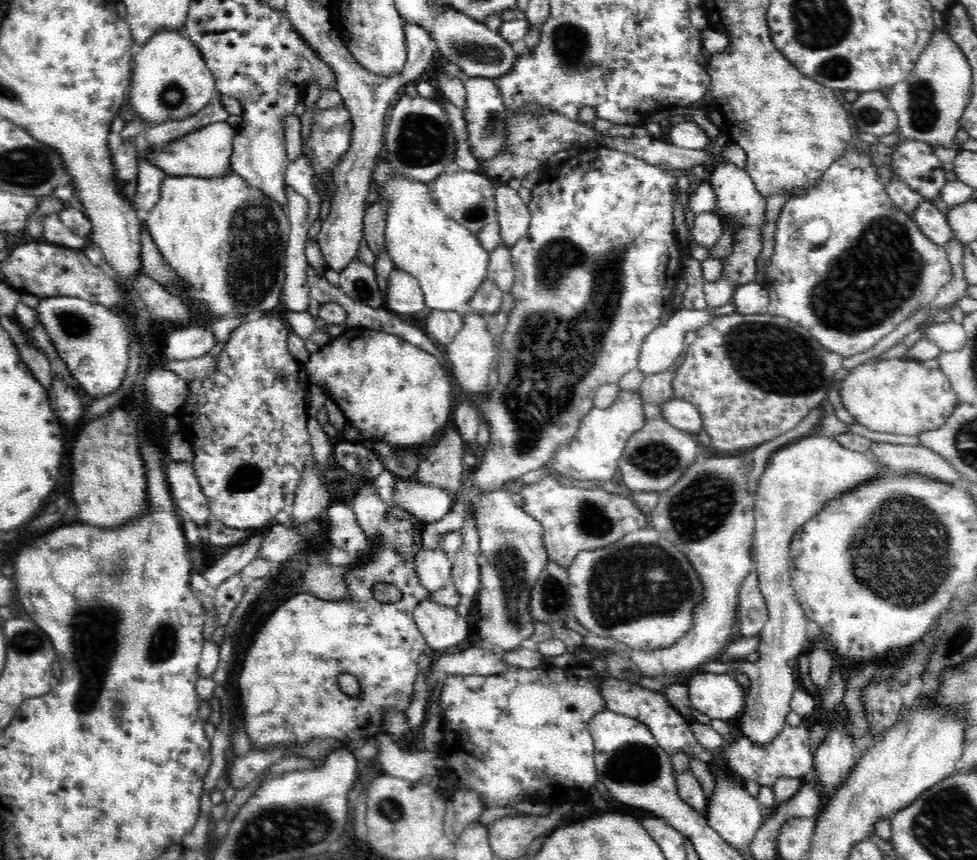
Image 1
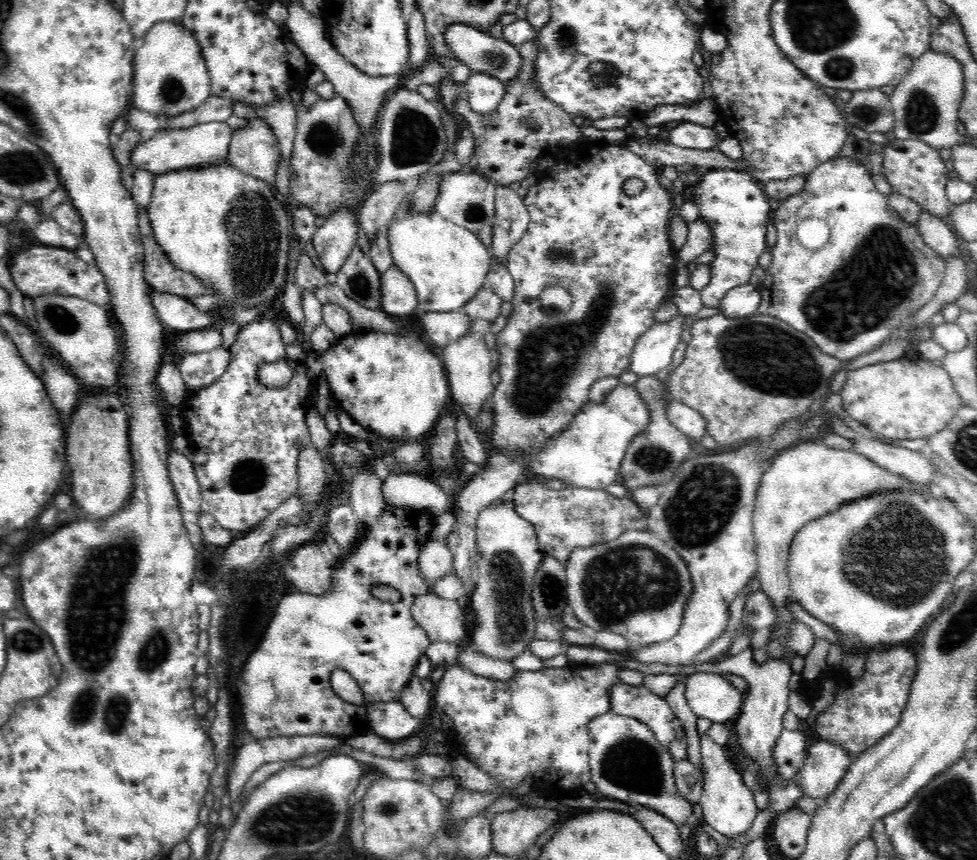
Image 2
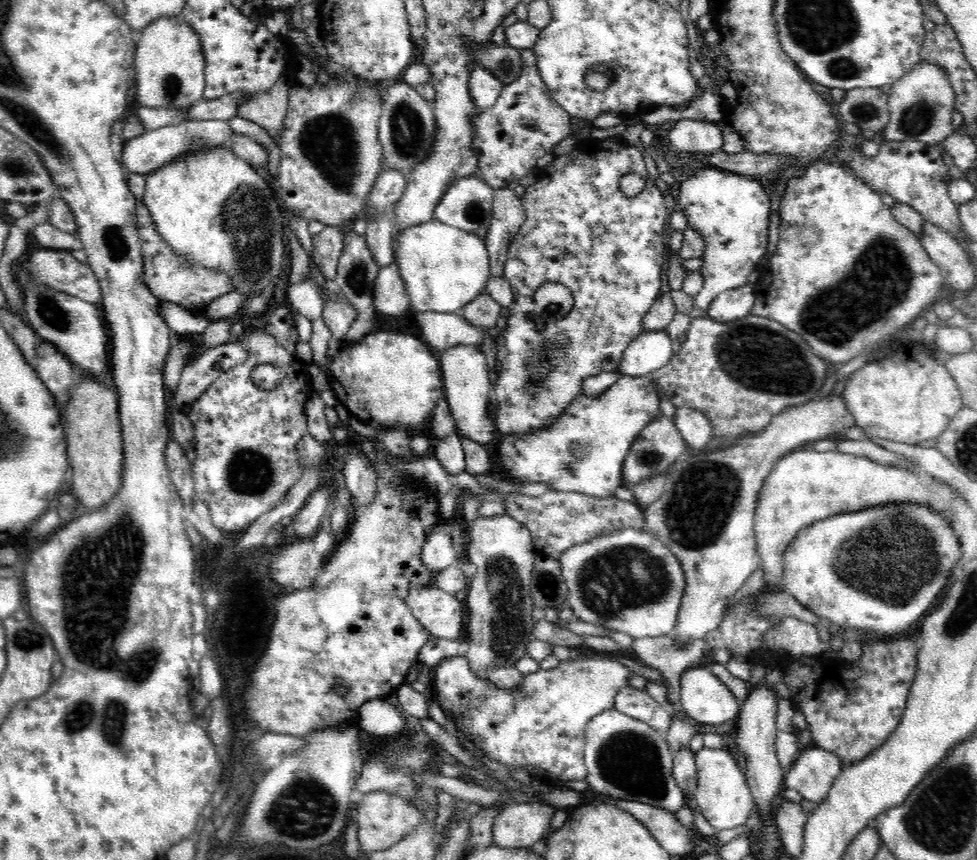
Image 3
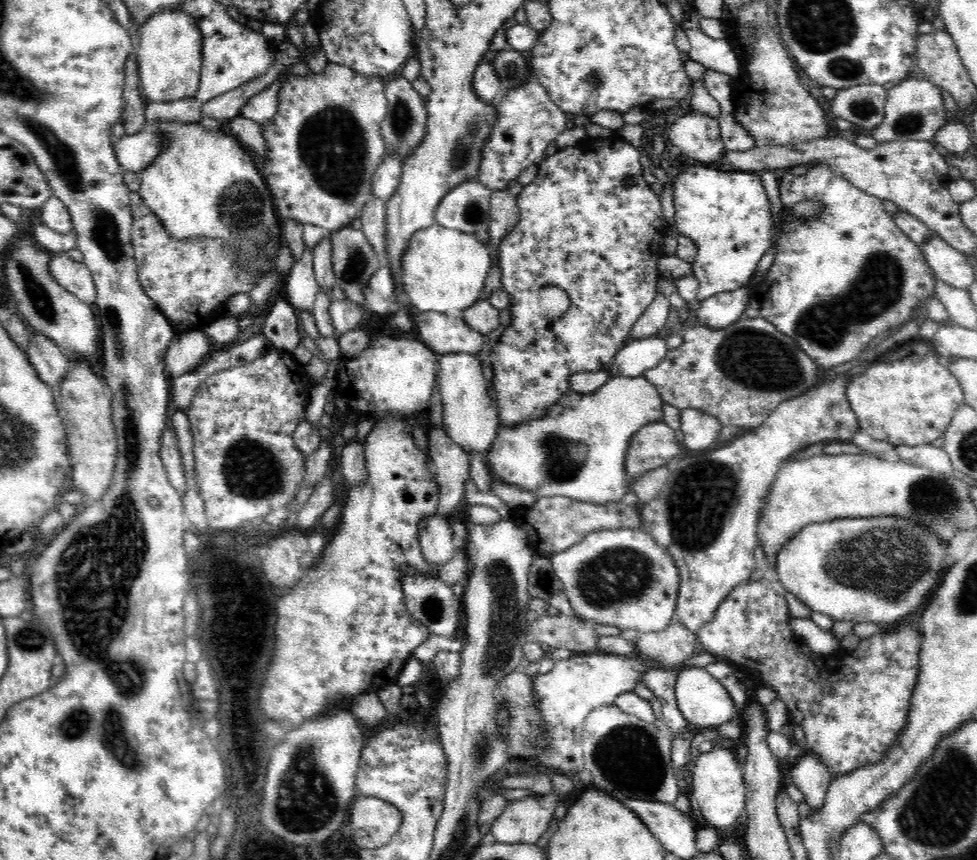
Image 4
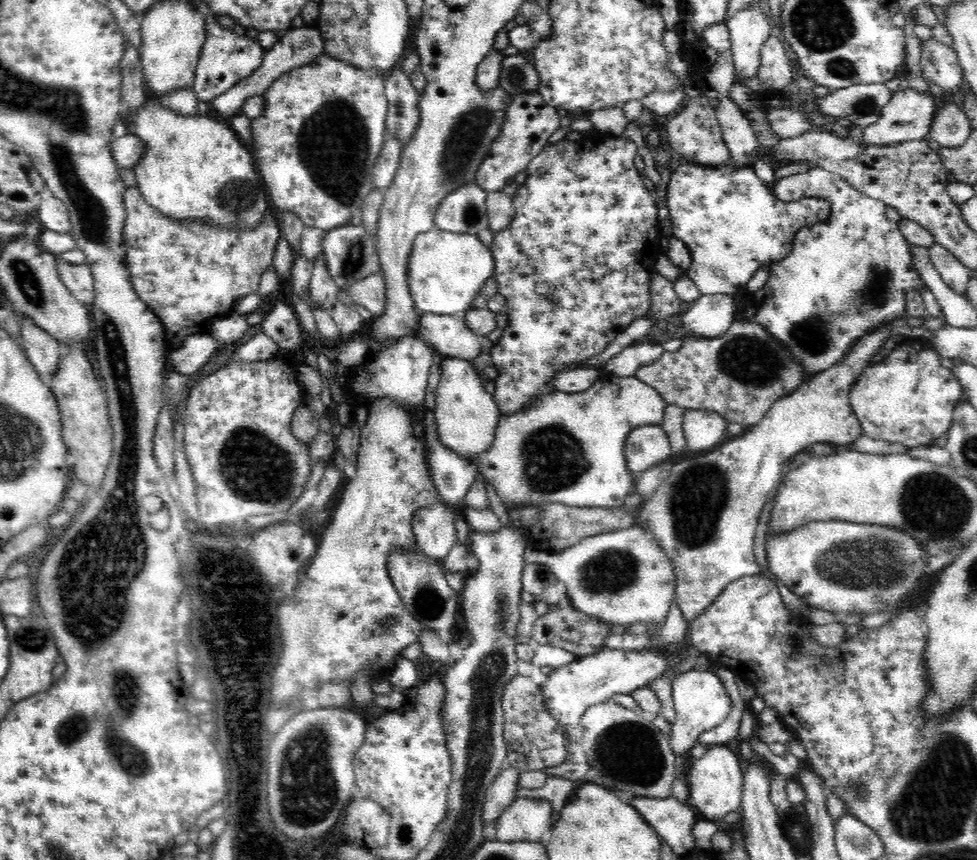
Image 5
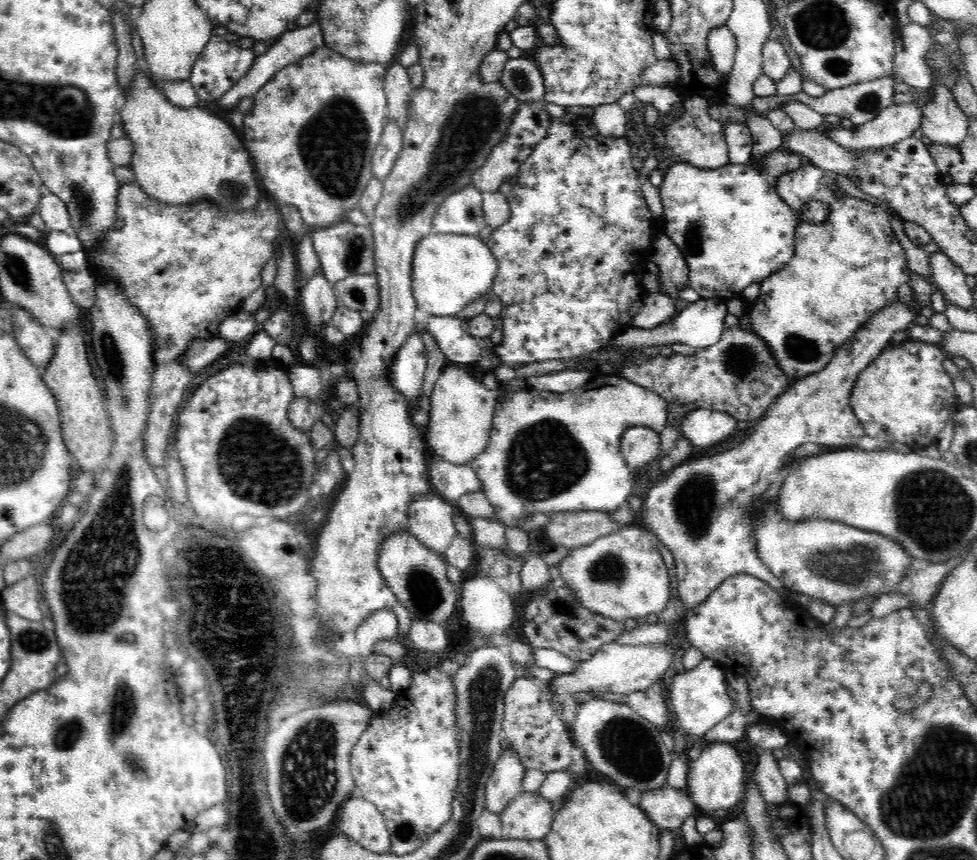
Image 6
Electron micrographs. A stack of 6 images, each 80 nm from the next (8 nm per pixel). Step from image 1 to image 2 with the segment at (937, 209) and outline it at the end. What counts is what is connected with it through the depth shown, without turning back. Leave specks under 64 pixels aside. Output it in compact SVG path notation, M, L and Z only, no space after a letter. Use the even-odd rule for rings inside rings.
M922 210L916 228L924 241L928 243L928 247L938 251L944 260L952 255L961 256L959 243L954 233L948 229L945 220L939 220L934 214Z

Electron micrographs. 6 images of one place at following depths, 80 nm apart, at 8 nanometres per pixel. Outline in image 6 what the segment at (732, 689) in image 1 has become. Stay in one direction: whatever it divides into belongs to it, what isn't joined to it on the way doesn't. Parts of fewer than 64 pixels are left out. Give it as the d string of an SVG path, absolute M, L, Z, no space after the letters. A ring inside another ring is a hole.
M705 658L694 670L685 670L674 676L670 690L665 693L668 703L672 703L675 723L684 736L702 736L716 724L722 722L736 707L736 702L728 696L726 669L715 660Z

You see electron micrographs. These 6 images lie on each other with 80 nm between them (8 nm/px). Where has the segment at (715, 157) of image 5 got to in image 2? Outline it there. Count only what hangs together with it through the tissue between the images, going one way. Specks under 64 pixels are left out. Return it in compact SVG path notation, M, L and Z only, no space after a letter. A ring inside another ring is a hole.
M682 121L669 131L670 142L681 148L714 149L720 138L713 128Z

